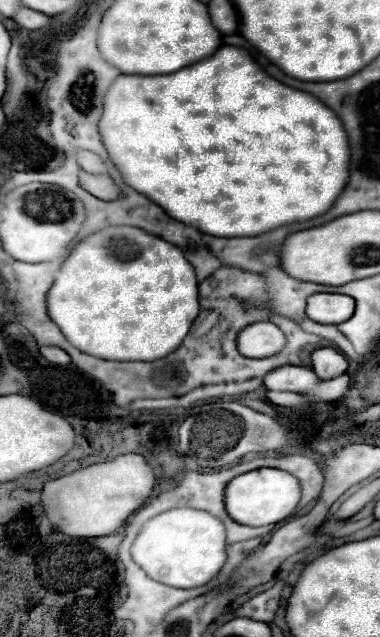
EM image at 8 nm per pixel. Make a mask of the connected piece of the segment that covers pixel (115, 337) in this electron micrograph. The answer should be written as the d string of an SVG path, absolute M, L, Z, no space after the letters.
M106 226L90 236L86 236L84 240L80 240L72 252L68 254L68 258L62 262L54 284L50 286L50 292L46 294L46 310L48 316L52 318L52 322L62 330L62 334L66 336L66 340L78 348L84 354L96 356L96 358L104 358L104 360L144 360L144 362L152 362L152 360L160 360L164 356L168 356L170 352L174 352L184 336L188 334L194 318L198 316L200 304L198 304L198 282L196 282L196 274L194 268L190 266L190 262L184 258L184 252L174 248L174 244L152 236L148 232L144 232L142 228L134 228L134 226Z

